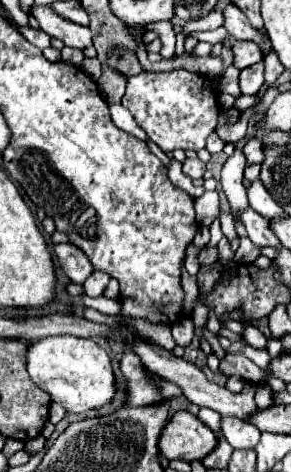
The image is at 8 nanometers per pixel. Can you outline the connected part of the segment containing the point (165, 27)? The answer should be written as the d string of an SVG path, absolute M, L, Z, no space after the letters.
M170 21L150 23L145 27L145 29L158 34L158 37L162 43L160 54L163 58L168 59L174 56L176 48L176 37L173 24Z

